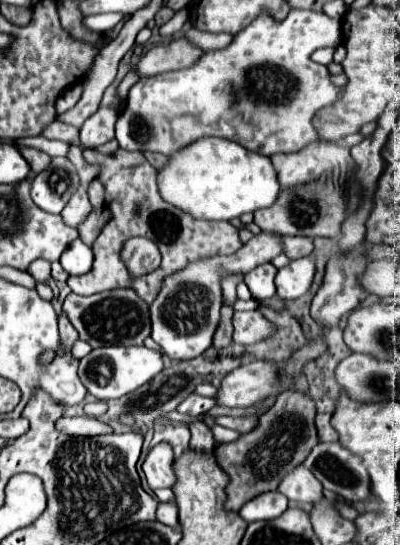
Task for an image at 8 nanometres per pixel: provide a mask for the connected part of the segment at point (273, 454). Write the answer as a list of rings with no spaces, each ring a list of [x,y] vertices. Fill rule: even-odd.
[[[284,391],[278,395],[274,407],[260,417],[260,423],[254,431],[242,435],[234,443],[222,443],[216,447],[216,459],[220,467],[230,475],[230,485],[226,487],[228,501],[226,509],[238,511],[244,503],[248,503],[252,497],[278,489],[284,475],[288,475],[294,467],[300,465],[308,457],[308,453],[318,445],[320,441],[338,441],[338,433],[330,425],[330,413],[318,413],[314,401],[296,391]],[[316,417],[316,427],[314,427]]]

